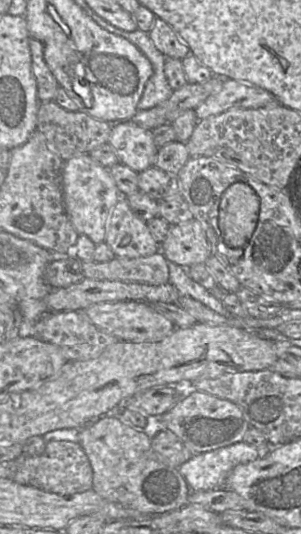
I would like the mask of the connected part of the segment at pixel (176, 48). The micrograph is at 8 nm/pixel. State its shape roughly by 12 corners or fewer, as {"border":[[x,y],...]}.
{"border":[[156,18],[147,33],[164,58],[189,54],[177,33]]}

